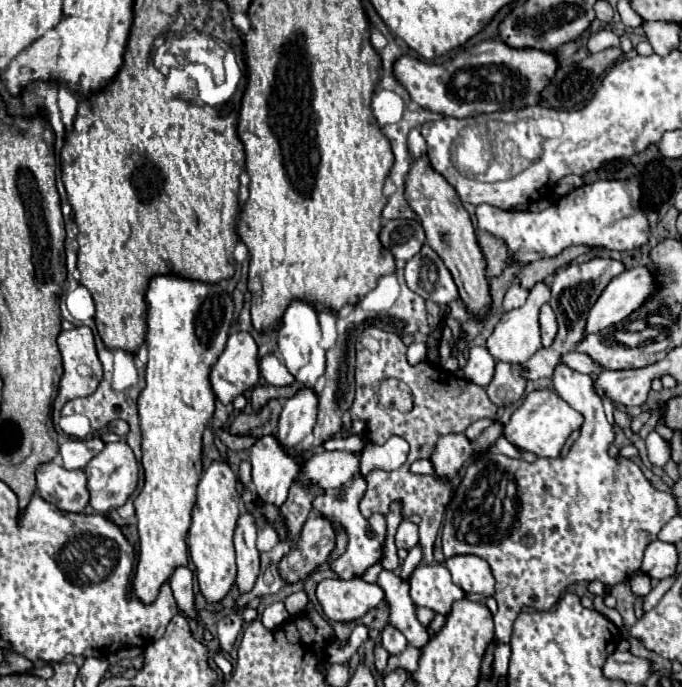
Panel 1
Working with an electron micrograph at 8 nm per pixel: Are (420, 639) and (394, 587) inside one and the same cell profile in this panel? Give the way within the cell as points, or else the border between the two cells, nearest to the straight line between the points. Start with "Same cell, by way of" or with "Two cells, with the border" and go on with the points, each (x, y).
Same cell, by way of (415, 628), (398, 600)

